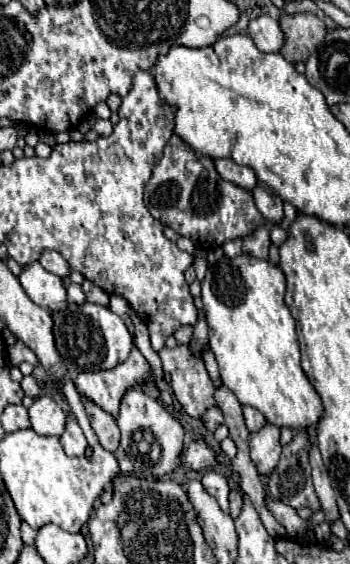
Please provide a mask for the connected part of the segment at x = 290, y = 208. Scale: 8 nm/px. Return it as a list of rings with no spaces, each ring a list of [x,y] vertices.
[[[289,202],[284,203],[284,217],[279,226],[284,230],[287,230],[288,227],[292,224],[294,219],[296,219],[298,211],[297,209]]]

